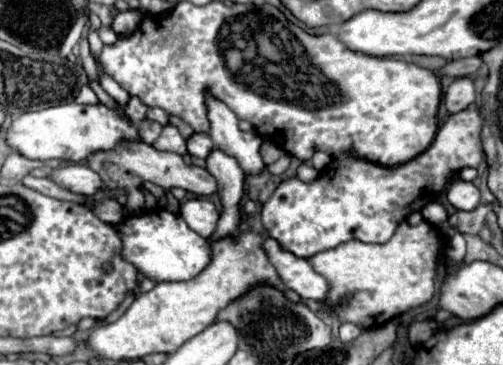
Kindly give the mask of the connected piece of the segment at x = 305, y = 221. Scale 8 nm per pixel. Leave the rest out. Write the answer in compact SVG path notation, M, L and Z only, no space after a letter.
M472 104L466 110L450 116L444 122L444 126L438 130L434 142L422 154L408 160L406 164L400 164L396 168L386 168L386 166L350 158L344 154L340 158L334 158L332 164L320 172L320 178L310 184L306 184L298 178L284 180L276 188L276 192L270 196L270 200L262 206L262 226L268 230L268 234L272 238L276 238L282 244L282 248L290 250L292 254L296 254L300 258L310 258L316 252L336 248L338 244L348 242L348 240L362 240L362 242L376 242L376 244L388 242L388 238L394 234L396 226L412 210L424 208L432 200L432 192L434 192L434 196L438 196L446 188L446 184L454 172L458 172L466 166L476 168L482 162L484 150L482 150L480 126L482 126L480 112Z

